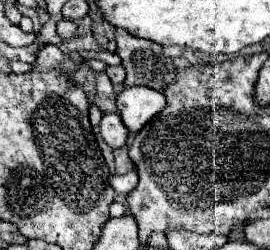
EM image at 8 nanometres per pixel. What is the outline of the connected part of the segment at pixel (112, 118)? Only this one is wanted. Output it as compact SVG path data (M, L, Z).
M106 113L100 121L100 135L110 149L120 149L126 145L128 131L118 113Z

